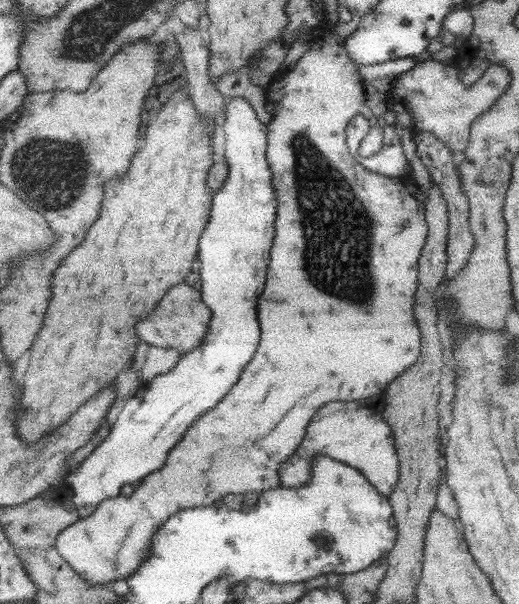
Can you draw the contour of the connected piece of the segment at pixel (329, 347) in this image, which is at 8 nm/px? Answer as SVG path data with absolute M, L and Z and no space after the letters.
M319 35L311 42L311 47L297 61L295 67L286 73L280 80L275 80L265 94L264 108L273 115L268 123L269 139L266 148L266 160L272 170L272 184L276 190L278 200L278 218L275 222L275 243L271 250L271 263L269 264L267 286L259 298L259 322L262 330L261 342L255 358L243 370L240 381L235 388L216 405L216 408L201 416L185 433L183 439L170 452L167 463L159 471L153 472L142 479L135 486L130 496L117 496L103 500L99 507L86 518L67 526L57 539L59 553L71 564L71 567L83 575L93 584L102 584L109 587L110 582L132 576L151 555L151 542L155 534L164 526L171 516L179 514L187 508L198 506L212 506L216 500L224 498L226 494L248 494L255 492L261 494L265 490L272 490L282 485L279 470L302 444L310 420L314 414L332 400L364 400L376 398L378 394L386 392L390 384L417 364L423 347L420 326L414 316L416 293L419 290L419 260L422 256L424 245L427 243L429 224L427 221L428 196L421 191L415 182L406 177L391 177L381 175L379 172L369 171L364 164L360 164L355 156L351 155L347 143L347 126L355 116L364 115L370 126L378 126L377 117L366 106L365 83L360 76L355 60L349 55L345 47L345 39L338 36Z

